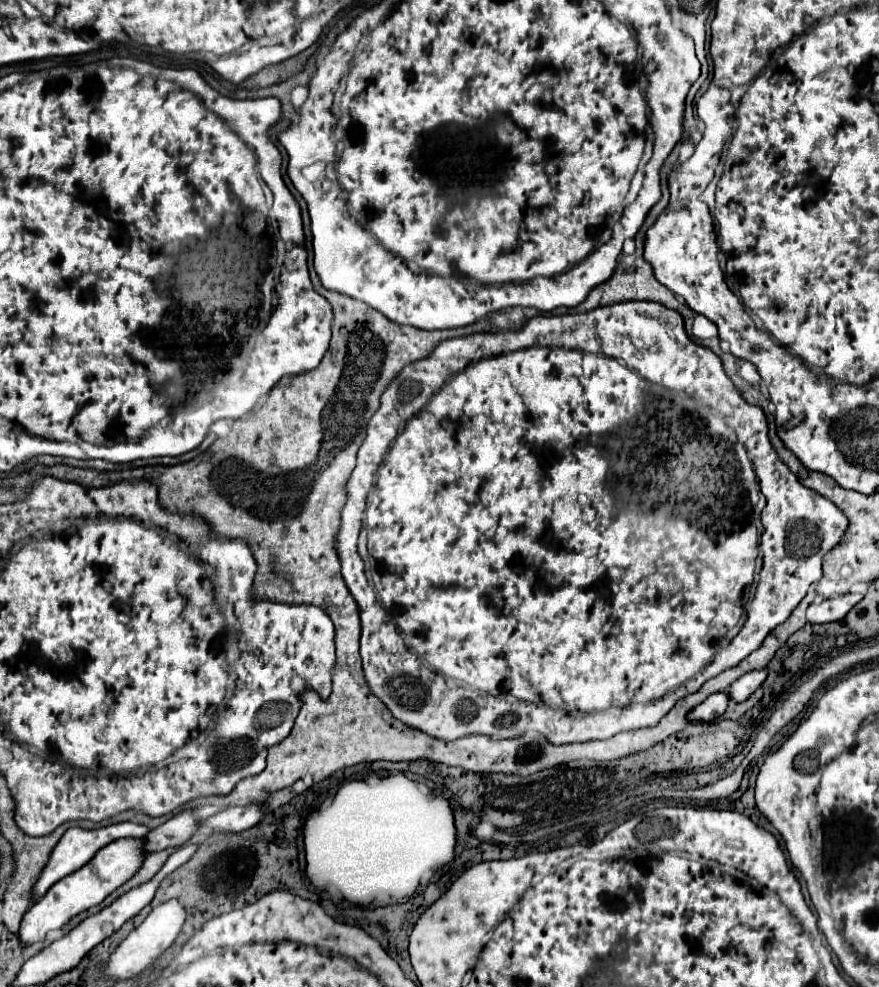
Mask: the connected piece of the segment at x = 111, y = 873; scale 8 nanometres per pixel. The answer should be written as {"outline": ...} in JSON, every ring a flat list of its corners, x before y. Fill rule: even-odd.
{"outline":[[122,839,122,841,102,847,102,851,98,851,98,855,94,855,94,859,90,859,90,863,86,863,86,867,80,867,78,871,74,871,68,877,54,883,54,887,26,911,20,931,18,931,20,943,24,947,42,943,46,939,48,931,60,929,72,917,76,917,80,911,88,911,90,907,98,905,106,895,110,895,116,887,120,887,126,879,130,879,142,865,142,861,144,861,142,839]]}

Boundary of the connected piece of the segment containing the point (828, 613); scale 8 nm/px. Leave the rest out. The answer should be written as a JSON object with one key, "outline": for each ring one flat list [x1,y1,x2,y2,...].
{"outline":[[846,593,842,597,836,599,826,599,822,603,812,603,808,607,806,619,810,623,832,623,832,621,840,621,846,617,846,613,862,599,862,595,854,595,854,593]]}

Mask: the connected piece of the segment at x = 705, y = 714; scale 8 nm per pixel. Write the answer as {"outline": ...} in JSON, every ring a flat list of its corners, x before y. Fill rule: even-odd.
{"outline":[[724,691,710,695,704,703,700,703,692,713,690,719,692,721,714,721,718,715,722,715,728,709,728,695]]}

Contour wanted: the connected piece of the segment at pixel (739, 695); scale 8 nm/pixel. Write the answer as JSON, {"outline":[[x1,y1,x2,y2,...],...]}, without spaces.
{"outline":[[762,669,762,671,748,671,748,675,742,675,730,687,730,701,734,701,734,703,746,701,766,681,766,675,768,675,766,669]]}

